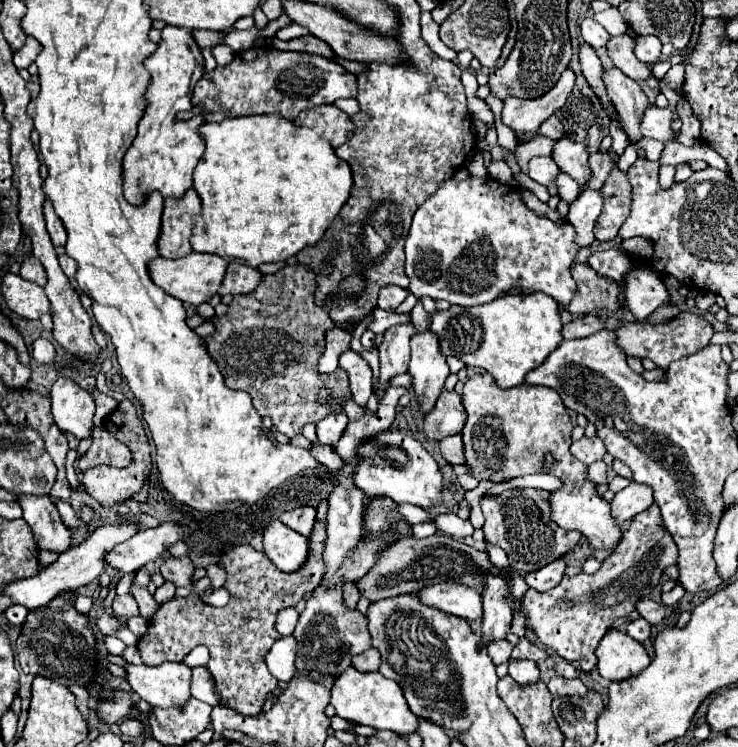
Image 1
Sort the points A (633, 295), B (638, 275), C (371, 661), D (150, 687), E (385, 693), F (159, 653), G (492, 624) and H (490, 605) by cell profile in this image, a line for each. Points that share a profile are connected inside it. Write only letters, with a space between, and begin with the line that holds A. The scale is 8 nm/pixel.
A B
C
D
E
F
G H

